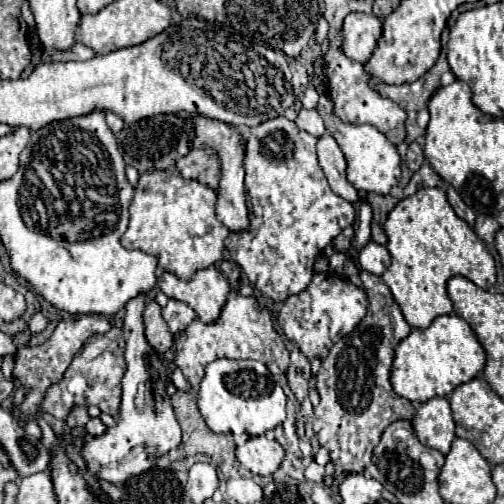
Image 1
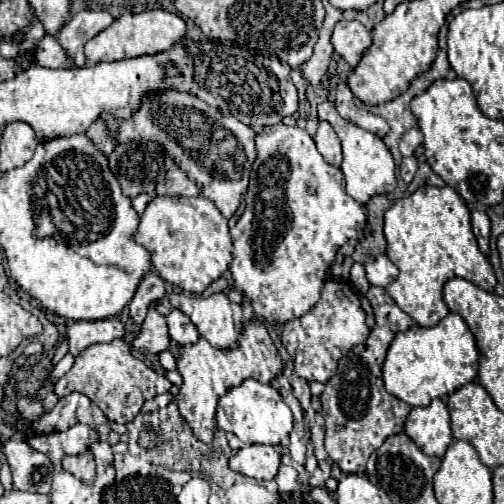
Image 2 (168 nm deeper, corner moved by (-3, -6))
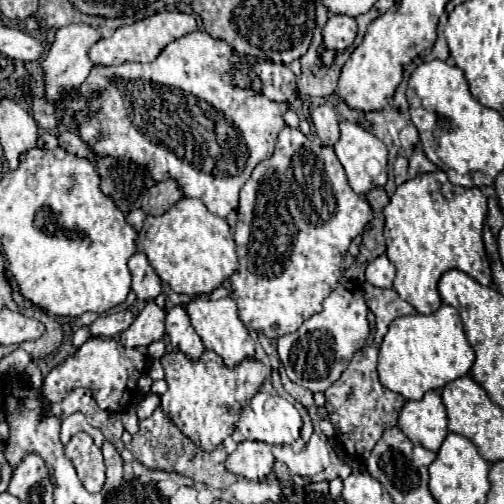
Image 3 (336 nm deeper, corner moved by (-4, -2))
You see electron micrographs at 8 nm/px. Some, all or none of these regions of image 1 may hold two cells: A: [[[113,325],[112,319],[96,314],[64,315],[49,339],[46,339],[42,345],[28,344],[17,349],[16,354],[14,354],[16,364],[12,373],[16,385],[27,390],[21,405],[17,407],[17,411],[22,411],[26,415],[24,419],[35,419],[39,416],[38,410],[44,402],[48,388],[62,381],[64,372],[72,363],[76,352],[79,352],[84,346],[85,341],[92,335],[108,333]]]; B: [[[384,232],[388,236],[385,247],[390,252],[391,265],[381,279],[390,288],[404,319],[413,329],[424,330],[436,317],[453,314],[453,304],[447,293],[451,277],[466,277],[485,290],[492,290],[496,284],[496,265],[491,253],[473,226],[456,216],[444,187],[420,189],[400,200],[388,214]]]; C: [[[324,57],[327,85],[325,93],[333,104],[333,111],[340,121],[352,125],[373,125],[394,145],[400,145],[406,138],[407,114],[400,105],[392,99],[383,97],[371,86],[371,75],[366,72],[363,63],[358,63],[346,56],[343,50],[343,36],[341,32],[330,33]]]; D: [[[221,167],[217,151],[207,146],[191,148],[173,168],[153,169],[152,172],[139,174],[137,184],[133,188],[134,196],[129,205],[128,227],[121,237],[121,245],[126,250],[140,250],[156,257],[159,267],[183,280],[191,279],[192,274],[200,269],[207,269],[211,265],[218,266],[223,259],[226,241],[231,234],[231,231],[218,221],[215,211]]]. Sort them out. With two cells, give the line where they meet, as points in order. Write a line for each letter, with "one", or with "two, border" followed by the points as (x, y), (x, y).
A: one
B: one
C: one
D: two, border (174, 167), (182, 176), (198, 180), (216, 191)

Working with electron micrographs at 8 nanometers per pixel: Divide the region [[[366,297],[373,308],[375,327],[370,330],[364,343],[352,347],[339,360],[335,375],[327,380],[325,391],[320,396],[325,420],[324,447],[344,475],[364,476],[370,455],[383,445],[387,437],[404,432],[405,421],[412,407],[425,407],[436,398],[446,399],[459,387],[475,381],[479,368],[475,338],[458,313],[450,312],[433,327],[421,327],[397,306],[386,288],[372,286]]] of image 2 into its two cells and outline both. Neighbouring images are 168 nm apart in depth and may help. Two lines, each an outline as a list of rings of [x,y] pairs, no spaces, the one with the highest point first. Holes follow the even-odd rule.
[[[372,286],[366,297],[373,308],[375,327],[364,343],[352,347],[339,360],[335,375],[327,380],[325,391],[320,396],[325,420],[324,447],[344,475],[364,476],[370,455],[383,445],[387,437],[404,432],[405,421],[412,408],[385,390],[382,368],[391,341],[397,333],[409,329],[414,324],[413,319],[397,306],[386,288]]]
[[[450,312],[447,317],[441,319],[433,327],[421,327],[420,325],[411,324],[409,329],[395,335],[389,350],[387,350],[382,368],[385,390],[412,407],[425,407],[431,403],[432,399],[446,399],[459,387],[475,381],[479,368],[478,359],[479,353],[473,333],[458,313]]]

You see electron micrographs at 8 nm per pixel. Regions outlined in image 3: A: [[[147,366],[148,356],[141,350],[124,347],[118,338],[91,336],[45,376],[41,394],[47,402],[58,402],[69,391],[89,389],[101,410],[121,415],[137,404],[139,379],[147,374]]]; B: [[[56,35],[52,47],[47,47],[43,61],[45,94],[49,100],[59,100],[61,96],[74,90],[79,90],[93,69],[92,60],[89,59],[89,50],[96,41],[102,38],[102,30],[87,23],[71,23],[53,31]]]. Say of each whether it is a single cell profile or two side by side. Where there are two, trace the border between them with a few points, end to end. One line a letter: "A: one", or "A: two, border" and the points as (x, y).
A: one
B: one

